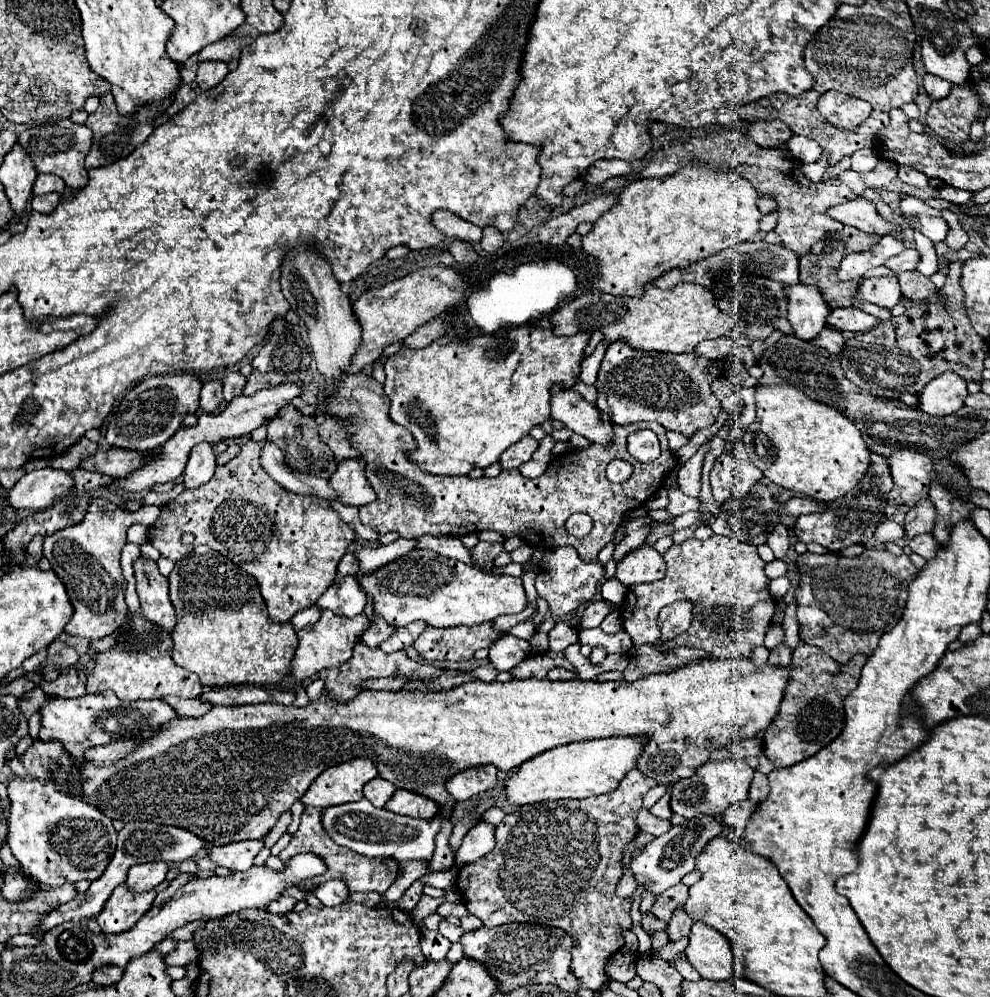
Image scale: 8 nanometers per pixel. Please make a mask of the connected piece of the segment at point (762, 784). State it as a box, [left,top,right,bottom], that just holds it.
[748,771,770,805]

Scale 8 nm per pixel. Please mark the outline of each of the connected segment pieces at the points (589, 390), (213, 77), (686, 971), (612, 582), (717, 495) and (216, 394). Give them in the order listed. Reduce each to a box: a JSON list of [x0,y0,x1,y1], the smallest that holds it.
[[573,379,597,407],[196,61,228,91],[672,961,700,981],[600,577,628,603],[710,453,736,503],[200,381,222,413]]

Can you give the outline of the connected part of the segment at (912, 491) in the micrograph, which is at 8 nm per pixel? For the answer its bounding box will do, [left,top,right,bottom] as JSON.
[888,449,932,509]

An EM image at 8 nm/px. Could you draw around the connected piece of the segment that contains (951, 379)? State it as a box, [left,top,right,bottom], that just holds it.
[918,371,968,417]

